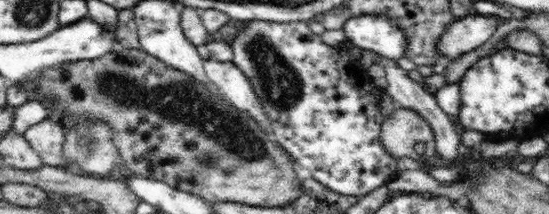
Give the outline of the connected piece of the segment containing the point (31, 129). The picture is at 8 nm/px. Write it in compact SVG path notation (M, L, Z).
M45 118L43 121L37 122L37 125L29 126L23 136L30 143L30 147L38 153L44 164L64 169L64 159L60 159L62 144L60 123Z

